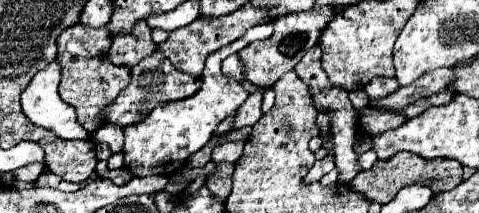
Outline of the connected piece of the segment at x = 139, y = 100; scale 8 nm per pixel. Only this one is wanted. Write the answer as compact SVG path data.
M157 49L153 55L145 57L139 65L135 65L131 69L131 83L119 93L119 97L113 101L113 105L109 105L109 109L105 109L105 119L119 127L137 123L137 121L141 121L141 117L145 117L145 113L149 113L149 109L153 109L153 105L185 99L185 97L193 95L199 87L201 87L199 77L177 71L171 65L171 61Z

